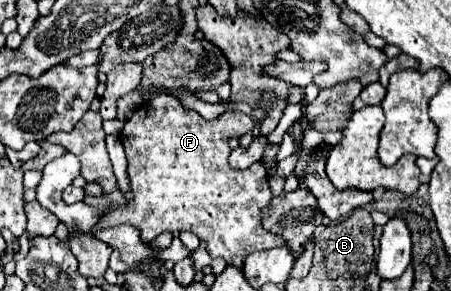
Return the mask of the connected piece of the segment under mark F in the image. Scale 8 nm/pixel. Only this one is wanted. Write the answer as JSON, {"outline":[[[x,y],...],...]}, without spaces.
{"outline":[[[158,94],[142,104],[122,128],[134,198],[106,212],[96,228],[130,224],[140,230],[146,242],[152,242],[162,232],[188,230],[206,242],[212,258],[222,256],[234,266],[242,266],[252,252],[284,246],[282,236],[262,226],[260,212],[272,200],[262,162],[246,170],[228,166],[228,138],[252,132],[252,128],[254,122],[244,112],[226,110],[218,118],[206,120],[194,110],[184,110],[172,94]]]}

